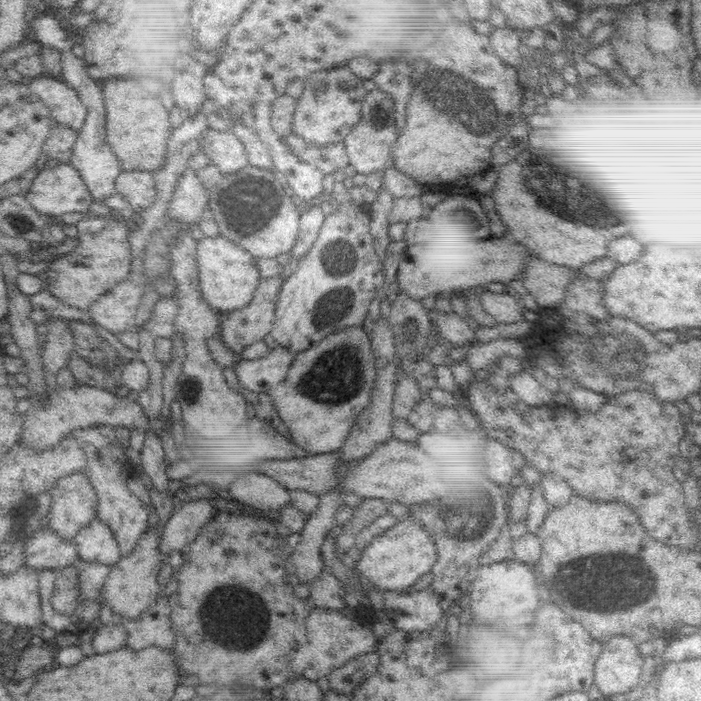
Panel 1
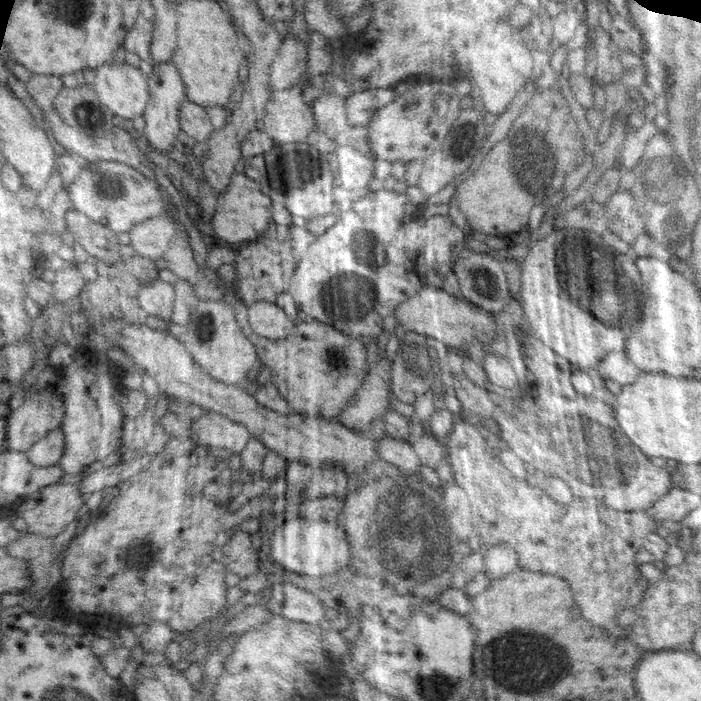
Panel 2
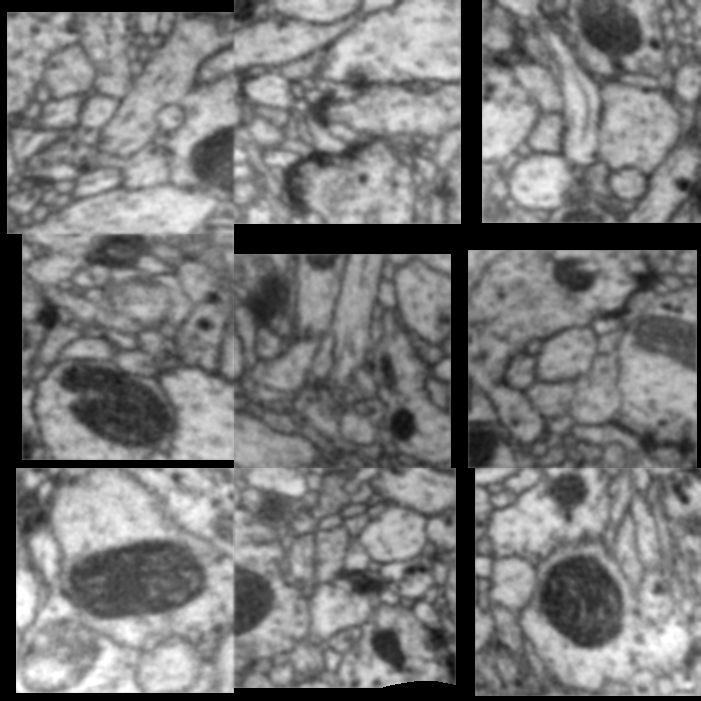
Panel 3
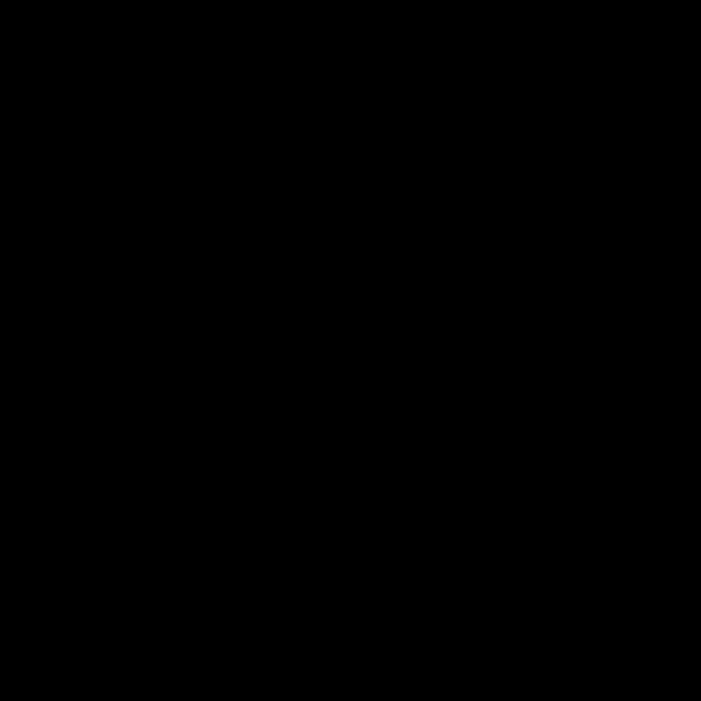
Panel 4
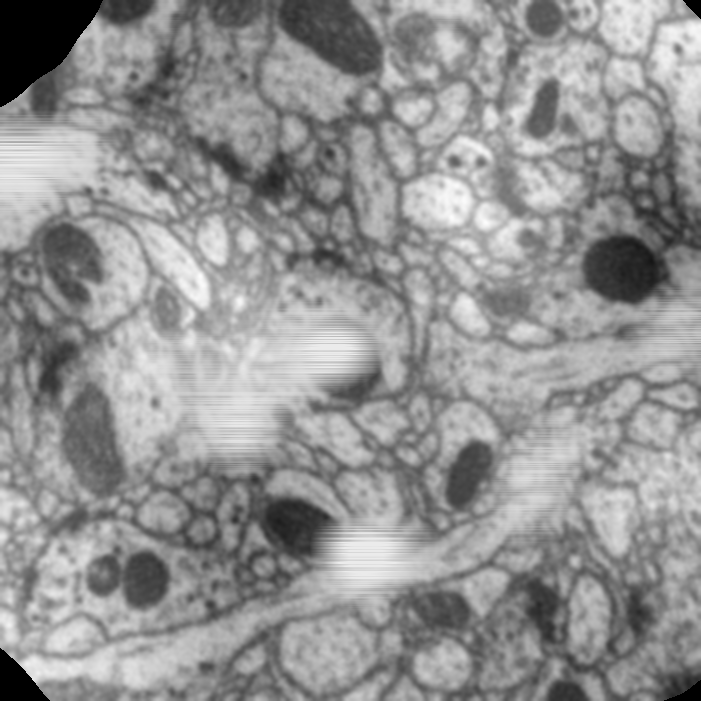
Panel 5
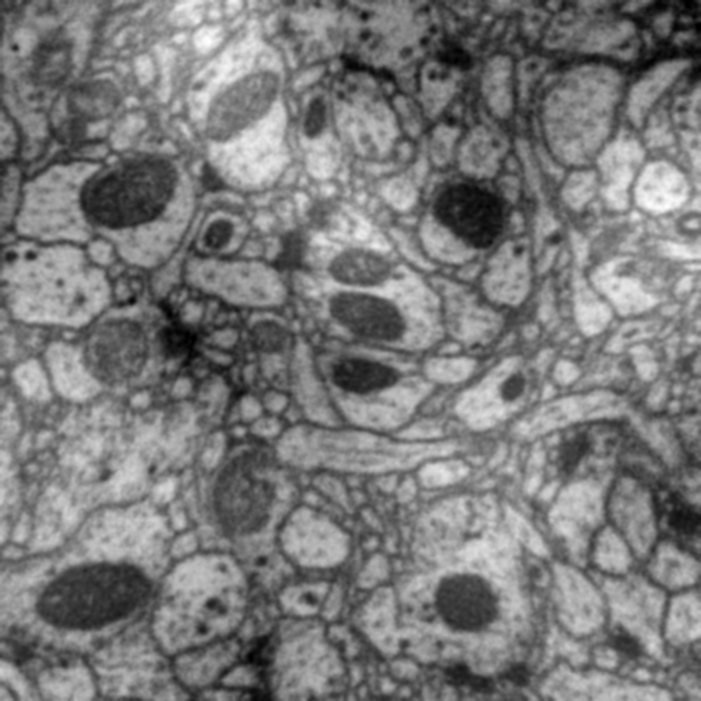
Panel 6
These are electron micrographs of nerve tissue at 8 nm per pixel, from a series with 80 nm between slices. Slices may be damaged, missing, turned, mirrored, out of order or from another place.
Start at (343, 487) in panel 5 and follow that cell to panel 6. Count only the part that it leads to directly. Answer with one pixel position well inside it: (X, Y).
(505, 282)

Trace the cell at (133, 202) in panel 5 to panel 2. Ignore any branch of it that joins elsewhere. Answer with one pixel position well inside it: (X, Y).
(671, 420)

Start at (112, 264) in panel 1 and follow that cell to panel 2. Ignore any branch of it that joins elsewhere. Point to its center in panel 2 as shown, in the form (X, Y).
(116, 196)

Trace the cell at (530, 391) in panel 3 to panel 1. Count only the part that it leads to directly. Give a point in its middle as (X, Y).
(335, 157)

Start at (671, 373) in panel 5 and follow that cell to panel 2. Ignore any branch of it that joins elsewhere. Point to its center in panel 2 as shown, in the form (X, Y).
(47, 452)

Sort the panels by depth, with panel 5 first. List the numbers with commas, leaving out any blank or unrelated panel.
5, 3, 1, 6, 2

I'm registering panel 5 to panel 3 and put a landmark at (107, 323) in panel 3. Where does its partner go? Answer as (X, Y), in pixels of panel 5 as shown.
(17, 332)

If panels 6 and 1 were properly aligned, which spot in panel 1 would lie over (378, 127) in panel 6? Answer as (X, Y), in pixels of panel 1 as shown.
(308, 124)

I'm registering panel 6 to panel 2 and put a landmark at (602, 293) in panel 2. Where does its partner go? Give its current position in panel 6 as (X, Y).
(129, 200)

